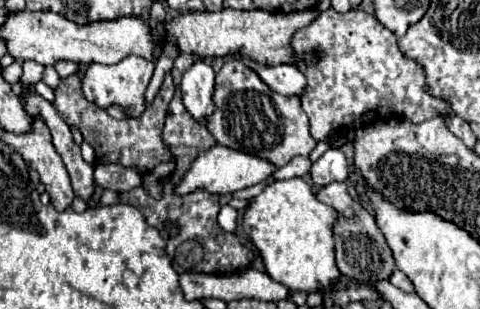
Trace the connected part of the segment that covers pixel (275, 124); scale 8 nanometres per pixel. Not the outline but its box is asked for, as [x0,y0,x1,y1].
[206,59,316,167]

